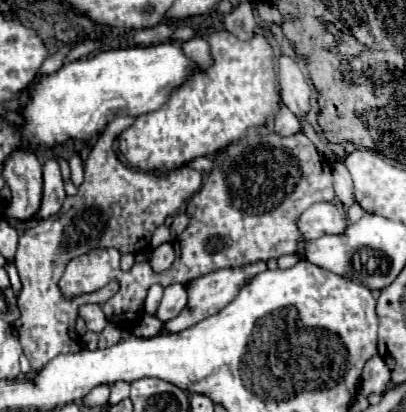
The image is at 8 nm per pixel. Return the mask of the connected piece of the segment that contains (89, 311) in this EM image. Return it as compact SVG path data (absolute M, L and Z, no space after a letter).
M84 305L80 309L80 317L84 317L88 323L88 329L94 333L102 333L102 329L108 325L108 319L104 315L104 311L100 309L100 305Z

